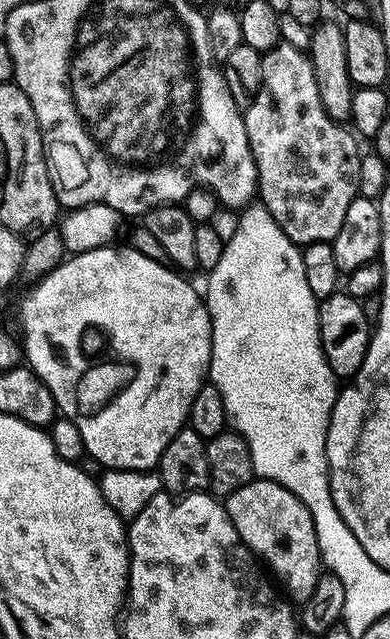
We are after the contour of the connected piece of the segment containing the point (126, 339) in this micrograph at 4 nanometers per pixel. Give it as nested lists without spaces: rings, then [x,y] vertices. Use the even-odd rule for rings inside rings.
[[[122,245],[116,251],[116,246],[100,247],[99,249],[91,249],[82,255],[69,255],[62,261],[53,271],[47,272],[41,278],[38,278],[33,288],[26,293],[21,299],[21,335],[20,342],[23,344],[23,359],[28,366],[32,367],[33,372],[39,376],[47,385],[47,389],[51,389],[53,400],[57,402],[57,410],[64,418],[70,419],[79,429],[79,433],[83,437],[83,445],[85,446],[85,454],[95,457],[95,460],[102,463],[105,469],[131,469],[132,471],[152,471],[156,468],[157,462],[163,457],[163,449],[167,449],[167,445],[171,445],[171,437],[175,437],[175,433],[179,433],[182,427],[186,426],[189,421],[189,410],[191,409],[191,401],[195,397],[195,393],[199,393],[201,387],[206,386],[207,376],[209,373],[209,362],[211,361],[211,349],[213,348],[213,330],[211,329],[211,321],[209,320],[209,310],[205,308],[205,300],[197,291],[188,283],[184,274],[178,273],[172,266],[165,263],[156,263],[151,261],[151,257],[143,257],[143,253],[134,251],[128,245]]]

